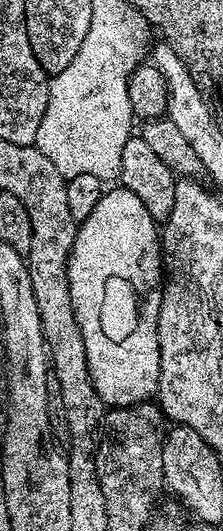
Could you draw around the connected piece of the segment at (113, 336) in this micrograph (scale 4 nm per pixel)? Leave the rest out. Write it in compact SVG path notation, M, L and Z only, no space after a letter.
M123 186L115 187L109 187L104 195L100 197L98 206L94 206L94 210L90 210L79 221L74 246L71 254L68 255L68 286L70 288L70 302L72 303L74 318L78 320L78 330L82 332L82 338L86 346L86 358L88 359L90 378L94 382L94 390L98 390L98 394L103 398L105 405L114 408L125 408L131 404L143 404L151 401L156 396L156 387L160 377L158 314L160 313L160 303L164 297L166 273L162 263L162 236L158 231L157 220L152 217L150 210L146 210L146 206L142 206L141 200L138 199L138 194L134 194L130 189Z

